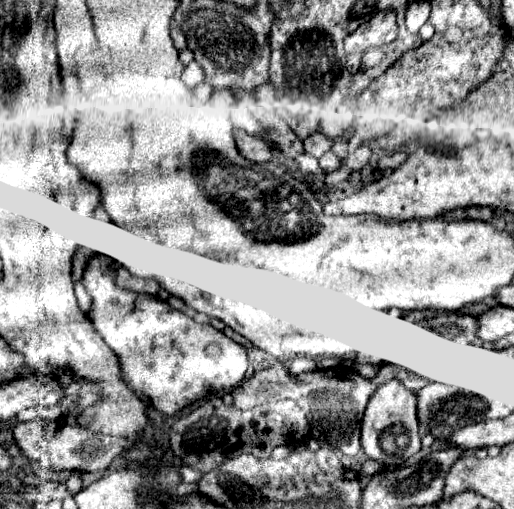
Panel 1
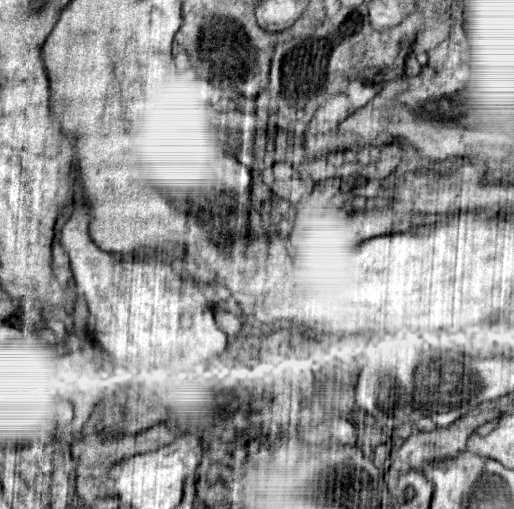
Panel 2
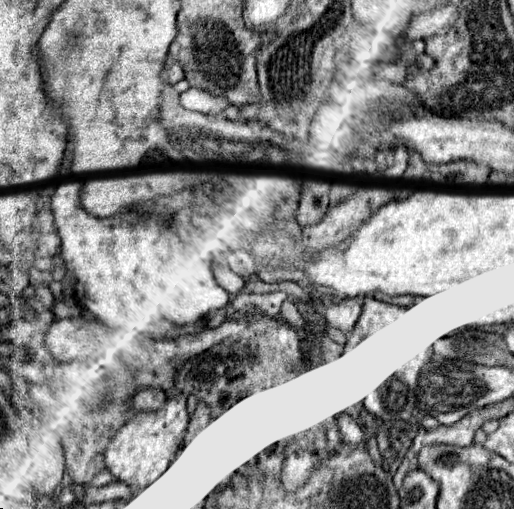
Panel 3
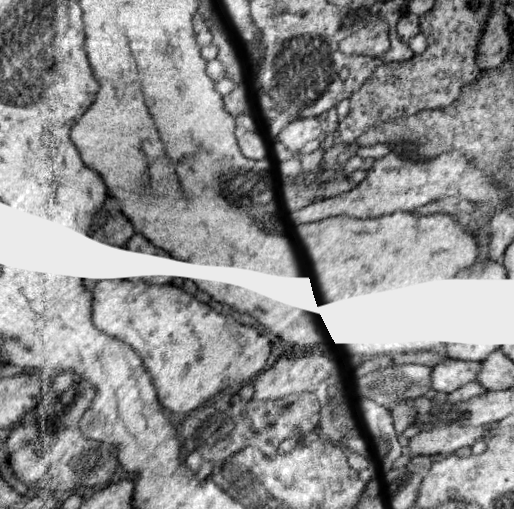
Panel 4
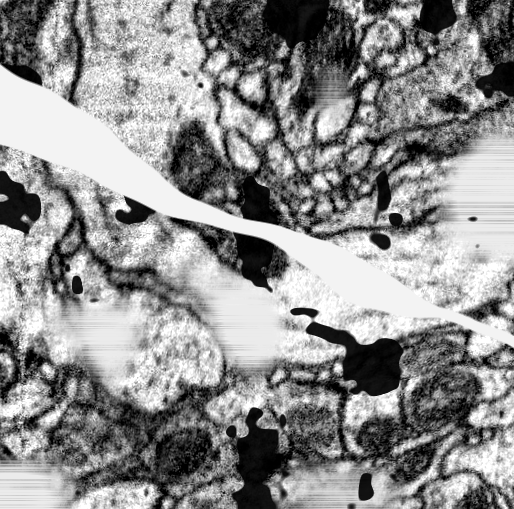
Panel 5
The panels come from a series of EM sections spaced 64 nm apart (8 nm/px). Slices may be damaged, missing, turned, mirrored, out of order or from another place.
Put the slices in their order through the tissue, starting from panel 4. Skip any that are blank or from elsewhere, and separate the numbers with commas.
4, 1, 5, 2, 3

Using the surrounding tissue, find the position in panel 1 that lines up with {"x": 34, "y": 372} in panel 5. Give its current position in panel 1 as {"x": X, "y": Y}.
{"x": 52, "y": 366}

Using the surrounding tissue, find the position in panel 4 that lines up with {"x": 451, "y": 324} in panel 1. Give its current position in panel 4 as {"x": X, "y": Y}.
{"x": 410, "y": 373}

